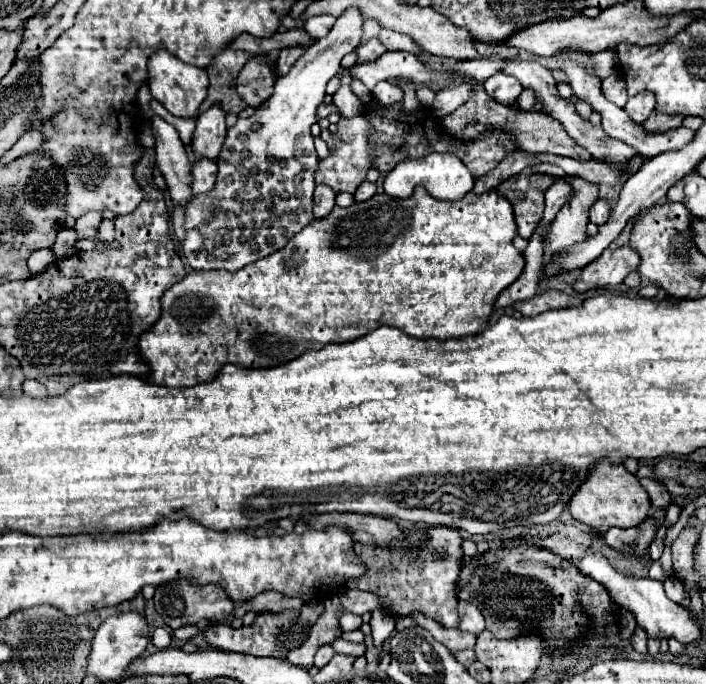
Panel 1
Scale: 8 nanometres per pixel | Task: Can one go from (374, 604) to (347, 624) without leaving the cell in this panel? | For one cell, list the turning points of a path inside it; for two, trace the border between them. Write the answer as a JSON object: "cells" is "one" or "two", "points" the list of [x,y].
{"cells":"two","points":[[343,606],[347,610],[353,612],[353,614],[358,614],[359,616],[362,616]]}

